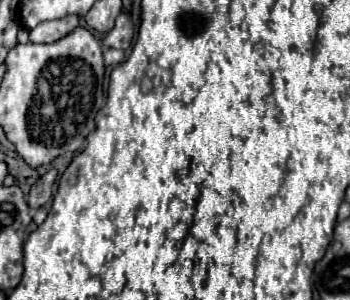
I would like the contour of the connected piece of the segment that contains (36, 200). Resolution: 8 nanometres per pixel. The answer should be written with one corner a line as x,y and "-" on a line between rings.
53,167
45,175
41,175
39,181
31,187
29,197
27,197
31,209
39,209
41,205
45,205
51,199
51,187
55,183
55,177
57,177
57,169

